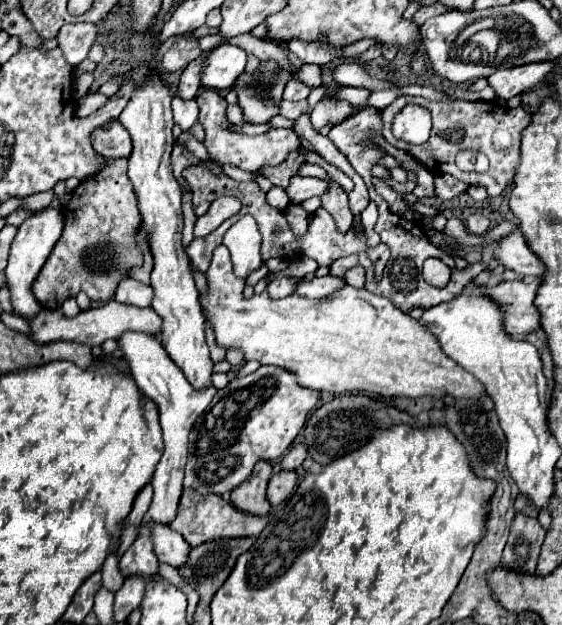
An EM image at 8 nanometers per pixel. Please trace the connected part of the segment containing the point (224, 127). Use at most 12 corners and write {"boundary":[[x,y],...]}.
{"boundary":[[215,90],[197,96],[205,148],[247,172],[277,166],[303,150],[297,134],[231,132],[227,102]]}

